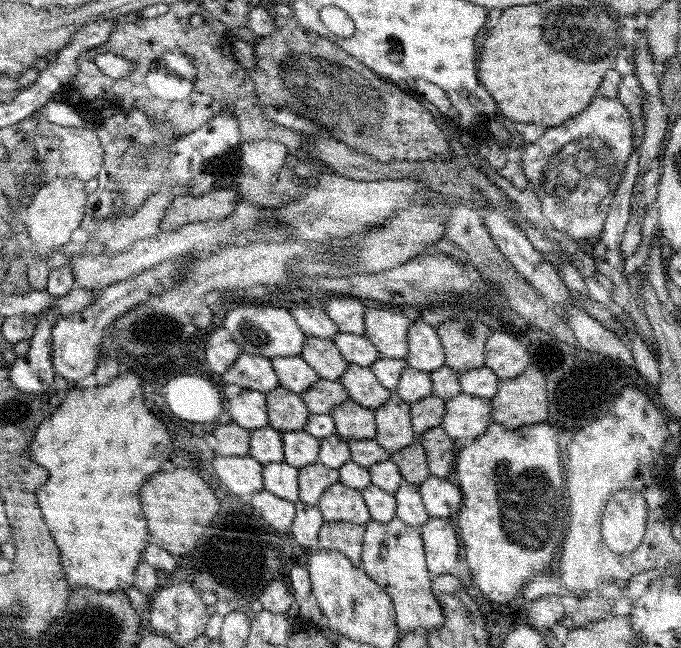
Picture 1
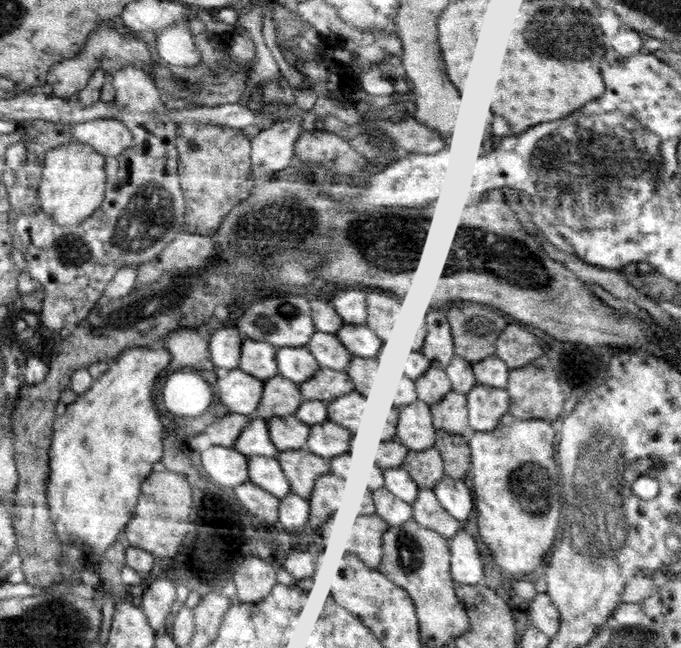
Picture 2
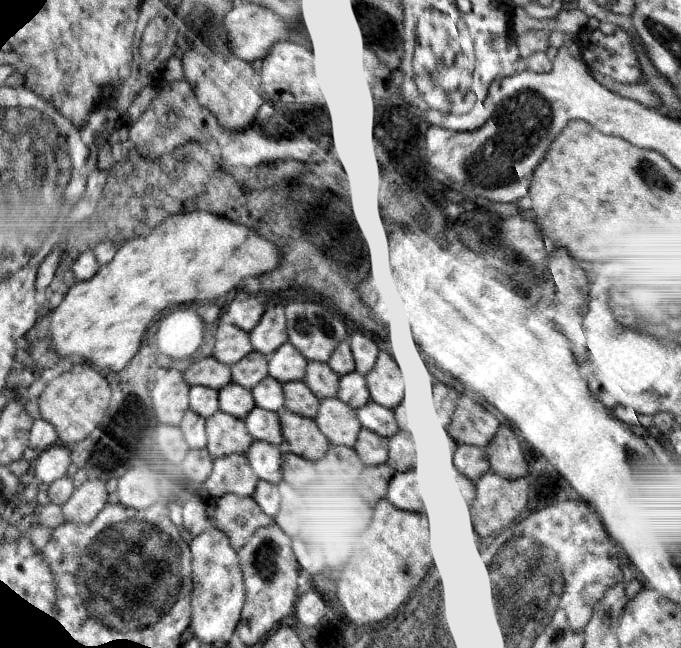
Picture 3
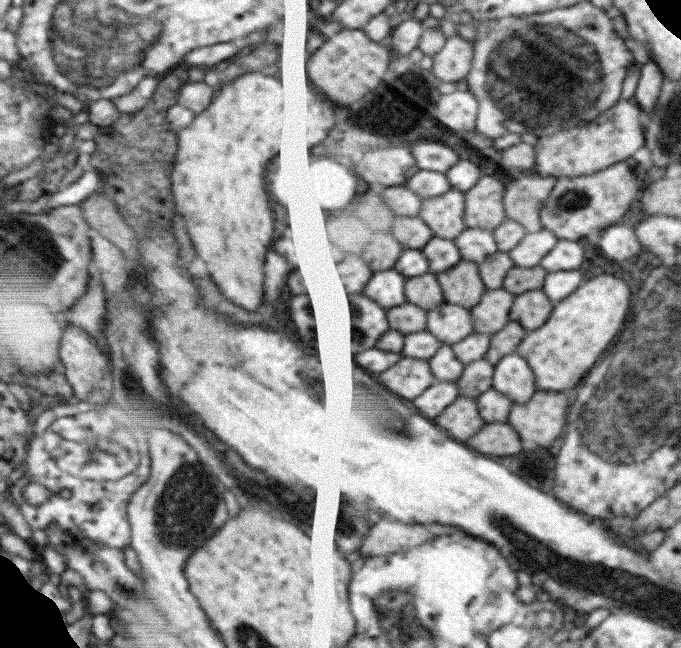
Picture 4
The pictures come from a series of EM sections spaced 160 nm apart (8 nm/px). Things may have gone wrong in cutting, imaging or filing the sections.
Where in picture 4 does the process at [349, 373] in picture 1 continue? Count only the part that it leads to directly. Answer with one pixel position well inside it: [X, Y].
[450, 324]

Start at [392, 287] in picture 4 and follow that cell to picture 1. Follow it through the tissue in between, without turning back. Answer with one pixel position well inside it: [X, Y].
[294, 374]

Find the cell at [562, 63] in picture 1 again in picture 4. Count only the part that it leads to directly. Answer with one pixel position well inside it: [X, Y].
[265, 583]

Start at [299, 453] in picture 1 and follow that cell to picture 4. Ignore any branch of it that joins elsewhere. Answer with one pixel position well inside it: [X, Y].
[414, 233]

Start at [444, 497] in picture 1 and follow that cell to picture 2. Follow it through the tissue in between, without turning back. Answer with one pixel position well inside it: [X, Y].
[454, 497]

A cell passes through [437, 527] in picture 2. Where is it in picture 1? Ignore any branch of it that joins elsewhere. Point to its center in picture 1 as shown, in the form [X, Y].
[410, 508]

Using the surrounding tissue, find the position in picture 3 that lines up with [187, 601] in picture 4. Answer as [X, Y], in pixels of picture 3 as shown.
[590, 116]

